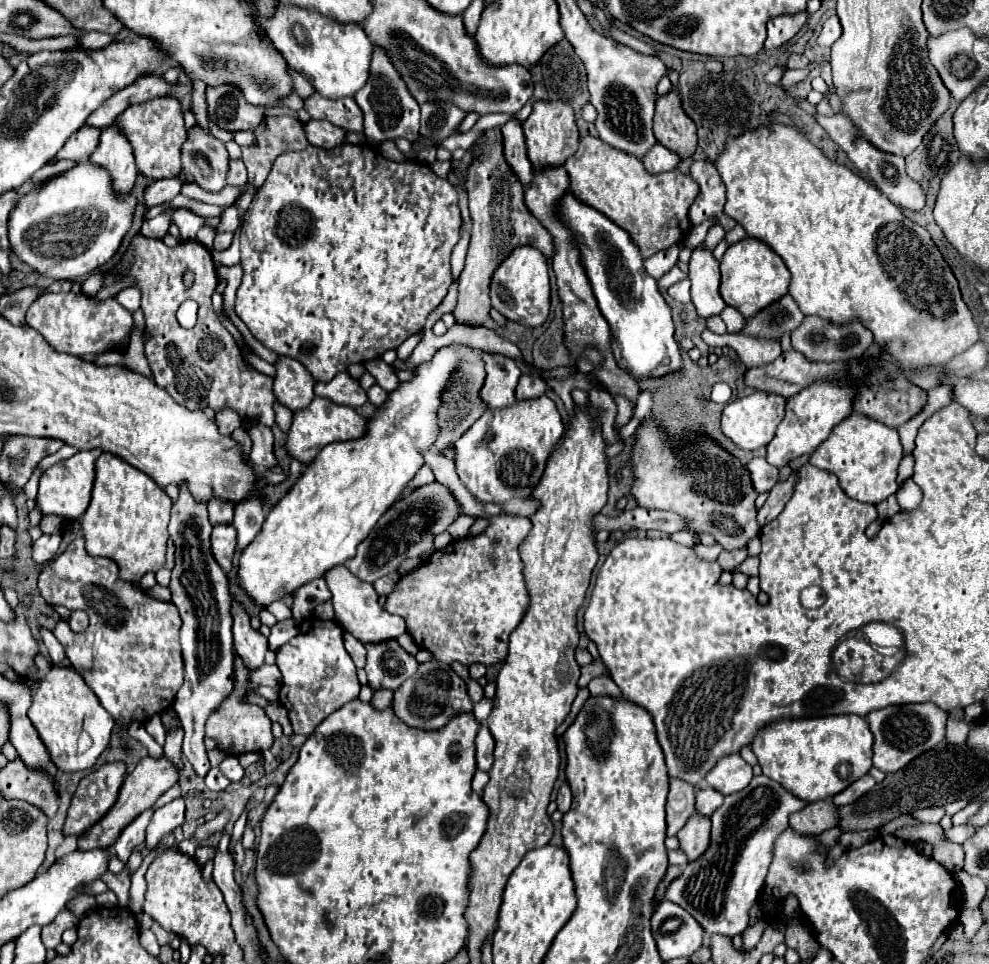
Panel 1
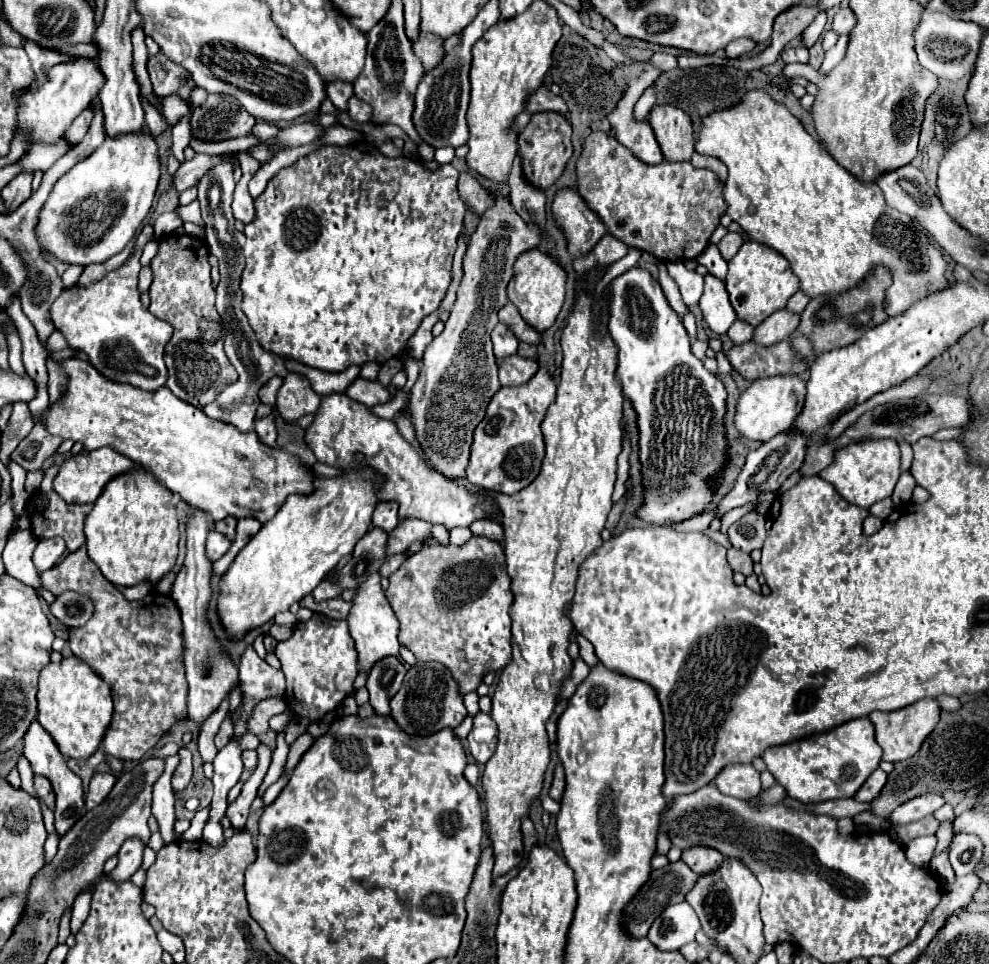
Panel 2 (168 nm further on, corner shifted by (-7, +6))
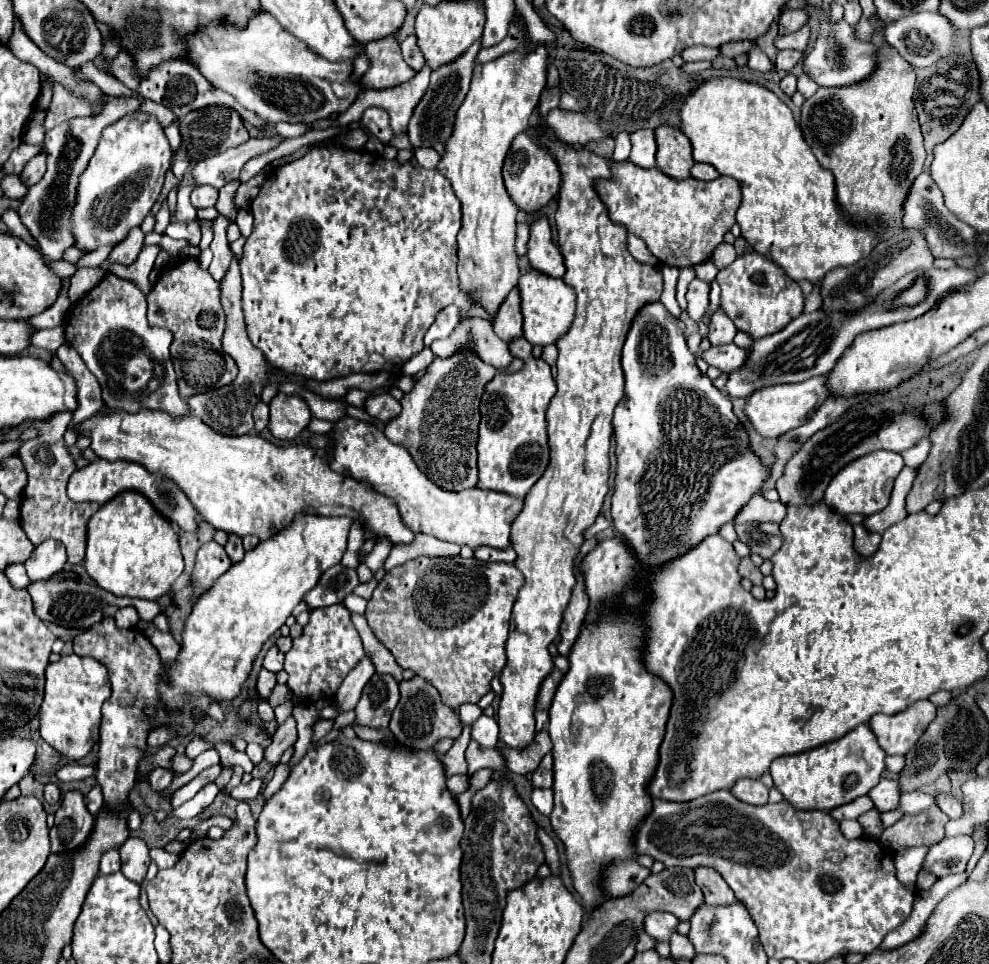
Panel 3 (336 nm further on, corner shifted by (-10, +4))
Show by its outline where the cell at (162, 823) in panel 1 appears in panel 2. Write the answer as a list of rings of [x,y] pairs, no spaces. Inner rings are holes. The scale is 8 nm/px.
[[[186,747],[179,748],[178,755],[180,762],[173,774],[173,780],[175,780],[175,790],[181,792],[183,788],[187,788],[189,780],[193,778],[193,756]]]

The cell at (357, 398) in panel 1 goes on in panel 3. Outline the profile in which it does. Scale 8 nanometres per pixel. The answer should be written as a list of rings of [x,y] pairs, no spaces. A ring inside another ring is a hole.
[[[390,394],[372,396],[366,400],[366,412],[380,422],[388,422],[400,414],[400,402],[394,400]]]

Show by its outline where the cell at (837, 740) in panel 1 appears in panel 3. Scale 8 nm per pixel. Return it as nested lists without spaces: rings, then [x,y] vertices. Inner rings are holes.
[[[860,724],[838,740],[800,754],[776,758],[770,764],[770,774],[774,778],[774,786],[794,808],[828,812],[856,800],[858,796],[868,794],[886,770],[884,756],[886,754],[878,746],[870,726]]]

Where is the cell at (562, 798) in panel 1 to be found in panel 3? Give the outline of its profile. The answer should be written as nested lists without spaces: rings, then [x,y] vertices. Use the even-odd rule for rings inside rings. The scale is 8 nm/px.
[[[546,754],[540,760],[540,766],[532,772],[532,786],[534,788],[550,788],[552,786],[552,756]]]

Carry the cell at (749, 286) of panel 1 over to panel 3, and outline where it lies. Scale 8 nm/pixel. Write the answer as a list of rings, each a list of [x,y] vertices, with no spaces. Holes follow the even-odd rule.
[[[748,252],[722,268],[716,276],[720,286],[720,308],[734,322],[736,330],[750,334],[754,340],[774,334],[798,318],[804,310],[804,294],[786,272],[758,252]]]

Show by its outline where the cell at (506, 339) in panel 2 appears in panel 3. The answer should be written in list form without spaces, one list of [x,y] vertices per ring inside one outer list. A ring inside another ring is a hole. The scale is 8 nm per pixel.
[[[518,286],[512,288],[512,292],[506,296],[506,300],[500,306],[500,312],[496,314],[492,324],[494,324],[494,332],[506,342],[522,336],[522,312],[520,312],[520,290],[518,290]]]

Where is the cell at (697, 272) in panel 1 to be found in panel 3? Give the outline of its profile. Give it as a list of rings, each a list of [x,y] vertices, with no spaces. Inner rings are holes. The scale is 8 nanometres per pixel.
[[[716,310],[712,320],[710,320],[710,332],[708,332],[708,340],[712,346],[724,346],[724,344],[730,344],[734,334],[736,334],[736,328],[732,328],[732,322],[728,318],[722,316],[724,312]]]

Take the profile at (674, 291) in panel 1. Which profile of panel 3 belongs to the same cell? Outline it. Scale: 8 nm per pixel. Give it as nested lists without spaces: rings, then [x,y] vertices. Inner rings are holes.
[[[694,278],[688,286],[688,292],[686,292],[686,300],[688,300],[688,308],[686,308],[686,314],[694,320],[694,322],[700,322],[700,318],[704,316],[706,308],[708,308],[708,294],[710,294],[710,284],[704,282],[704,280],[698,280]]]

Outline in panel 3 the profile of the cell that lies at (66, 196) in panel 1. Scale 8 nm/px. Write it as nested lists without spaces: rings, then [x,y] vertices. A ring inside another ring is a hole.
[[[134,112],[104,128],[100,144],[80,176],[78,198],[72,210],[76,246],[88,252],[106,244],[116,246],[130,228],[140,226],[162,190],[170,158],[168,138],[156,116]]]

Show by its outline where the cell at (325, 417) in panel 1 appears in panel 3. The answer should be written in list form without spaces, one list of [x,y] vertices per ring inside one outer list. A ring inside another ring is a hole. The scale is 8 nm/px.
[[[350,416],[338,421],[331,437],[334,448],[330,448],[328,462],[332,470],[356,480],[364,480],[376,492],[392,498],[398,504],[404,524],[412,528],[412,532],[430,534],[438,540],[470,546],[472,550],[480,546],[506,550],[512,546],[510,528],[524,506],[522,498],[482,488],[470,488],[466,492],[442,490],[416,468],[406,448],[392,444],[376,426]]]

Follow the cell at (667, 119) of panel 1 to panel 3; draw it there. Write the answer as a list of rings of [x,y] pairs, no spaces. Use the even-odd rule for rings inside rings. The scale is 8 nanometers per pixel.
[[[660,126],[656,130],[656,142],[658,168],[674,180],[690,178],[690,168],[694,166],[692,146],[688,144],[688,138],[680,132],[680,128]]]

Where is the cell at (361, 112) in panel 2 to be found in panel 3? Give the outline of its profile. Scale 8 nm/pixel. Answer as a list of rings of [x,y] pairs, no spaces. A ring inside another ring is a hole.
[[[368,108],[362,116],[362,124],[380,140],[380,142],[388,142],[394,136],[390,127],[390,118],[384,110],[376,110],[376,108]]]

